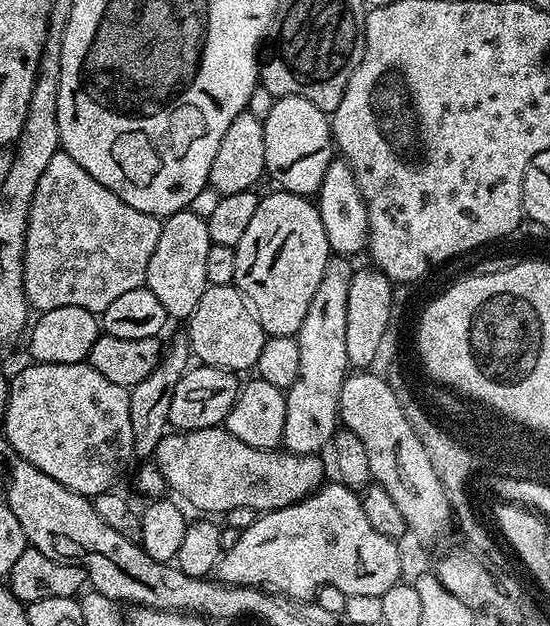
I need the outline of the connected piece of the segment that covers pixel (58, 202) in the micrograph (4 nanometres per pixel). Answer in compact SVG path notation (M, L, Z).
M58 151L51 155L51 163L39 178L39 187L31 199L31 211L25 236L23 259L23 283L25 294L34 310L44 311L55 307L83 307L92 313L101 314L114 299L126 291L135 291L145 284L147 263L159 243L162 218L135 211L135 207L123 203L103 183L99 183L71 155Z

